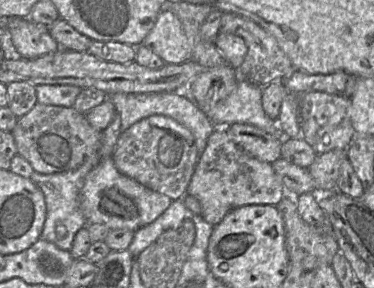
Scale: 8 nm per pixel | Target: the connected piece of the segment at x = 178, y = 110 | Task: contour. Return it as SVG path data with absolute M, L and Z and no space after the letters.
M184 92L115 93L109 94L108 98L114 104L116 112L121 117L121 133L146 117L151 115L164 115L176 120L191 131L195 138L199 156L204 151L209 136L217 127L200 110L192 98Z

